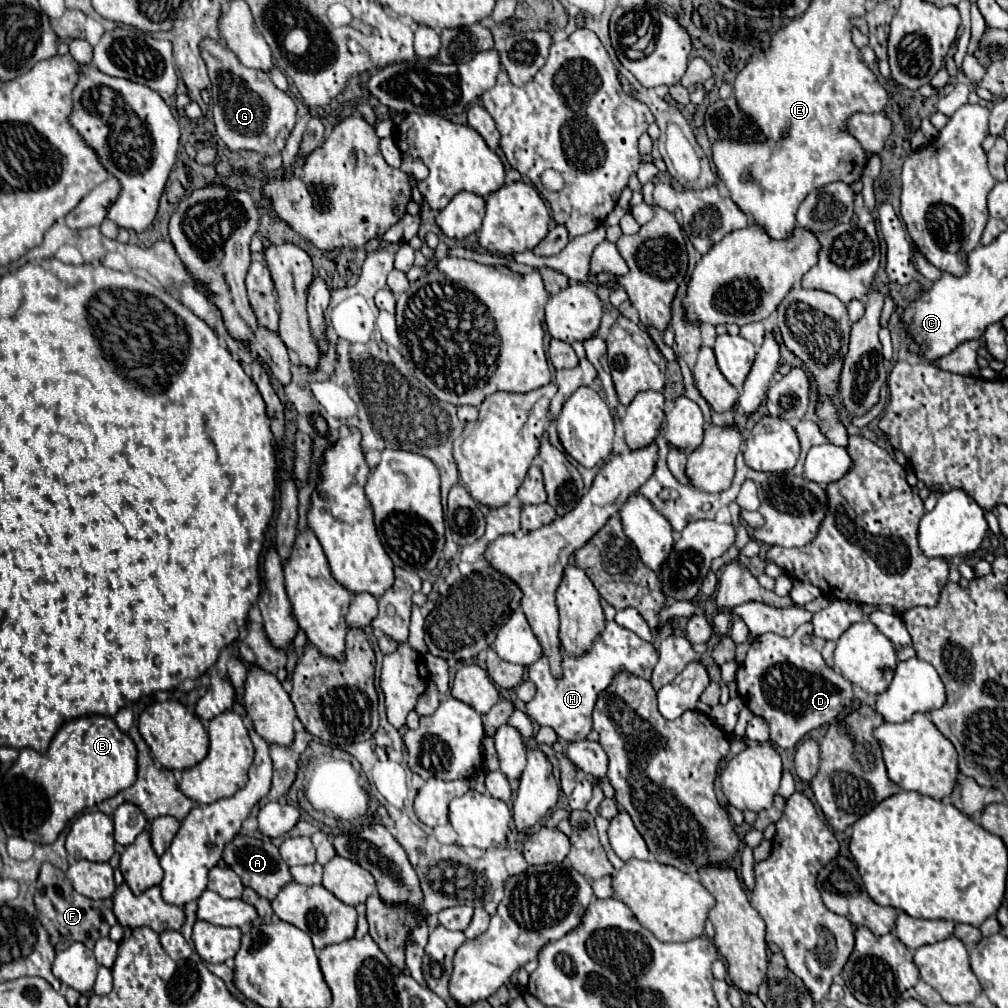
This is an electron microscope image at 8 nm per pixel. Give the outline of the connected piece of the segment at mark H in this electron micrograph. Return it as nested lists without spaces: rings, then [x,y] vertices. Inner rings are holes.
[[[608,622],[604,632],[592,642],[592,646],[582,656],[570,656],[560,648],[562,658],[562,676],[556,678],[550,672],[550,662],[546,656],[540,656],[534,664],[528,666],[526,678],[534,682],[536,696],[526,704],[526,714],[540,726],[552,726],[556,734],[566,742],[584,740],[592,730],[592,710],[598,696],[614,682],[620,672],[650,680],[652,668],[656,666],[658,654],[654,646],[634,632]]]

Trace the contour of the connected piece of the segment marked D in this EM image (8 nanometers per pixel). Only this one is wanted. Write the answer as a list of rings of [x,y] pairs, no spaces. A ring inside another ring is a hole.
[[[802,624],[790,638],[768,632],[768,634],[756,636],[744,662],[738,666],[736,684],[738,684],[738,694],[740,694],[742,702],[756,716],[766,718],[770,740],[784,750],[798,746],[808,732],[836,720],[842,714],[842,710],[854,702],[852,684],[824,662],[824,658],[820,654],[824,644],[826,644],[824,638],[818,638],[812,634],[812,624]],[[804,636],[810,636],[810,644],[804,644]]]

